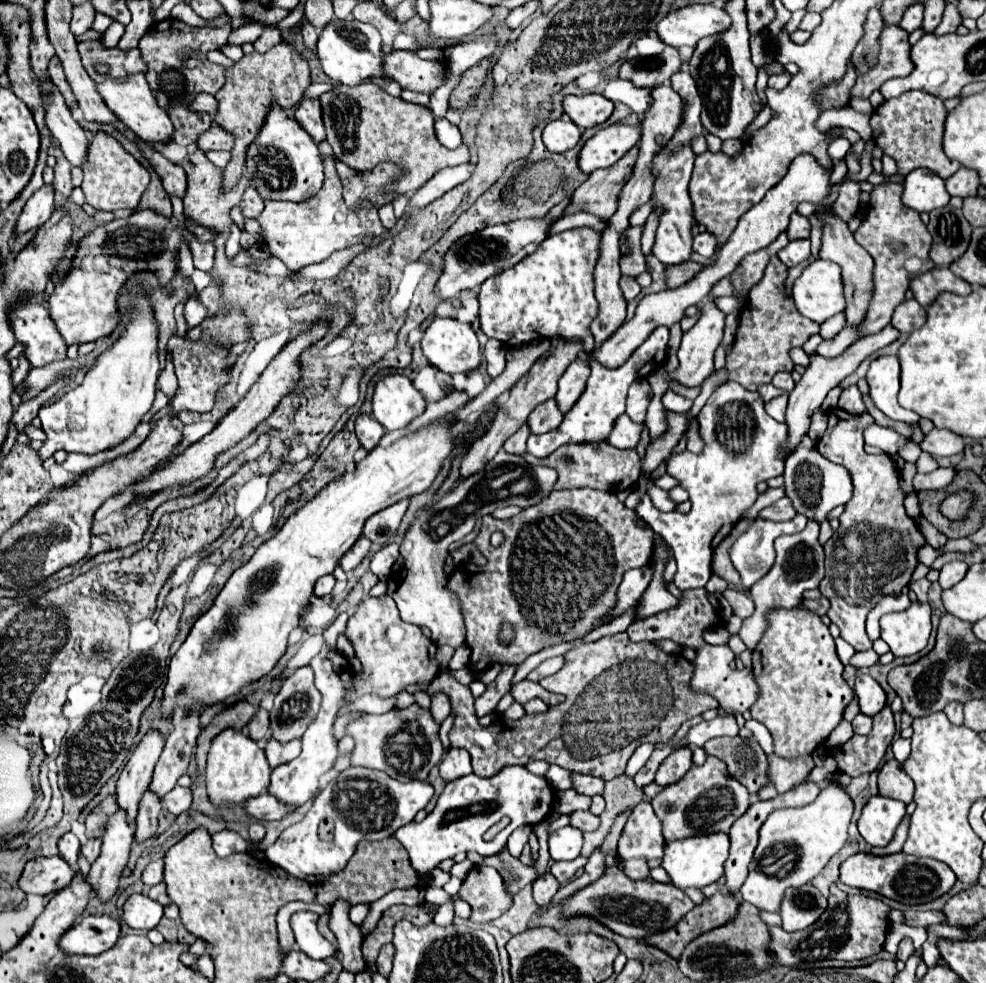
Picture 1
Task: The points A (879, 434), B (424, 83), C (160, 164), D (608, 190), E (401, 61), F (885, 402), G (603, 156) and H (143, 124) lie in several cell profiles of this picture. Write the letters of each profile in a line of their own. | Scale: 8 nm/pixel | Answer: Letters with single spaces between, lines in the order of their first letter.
A
B E
C
D
F
G
H

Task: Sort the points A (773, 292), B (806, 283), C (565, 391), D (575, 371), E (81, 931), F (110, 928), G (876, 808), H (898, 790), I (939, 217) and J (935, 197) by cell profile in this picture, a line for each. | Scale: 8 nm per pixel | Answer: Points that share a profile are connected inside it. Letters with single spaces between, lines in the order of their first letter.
A
B
C D
E F
G
H
I
J

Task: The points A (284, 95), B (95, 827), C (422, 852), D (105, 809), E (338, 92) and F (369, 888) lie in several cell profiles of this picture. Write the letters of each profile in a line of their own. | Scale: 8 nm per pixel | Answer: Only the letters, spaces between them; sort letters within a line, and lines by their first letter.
A
B D
C
E
F

